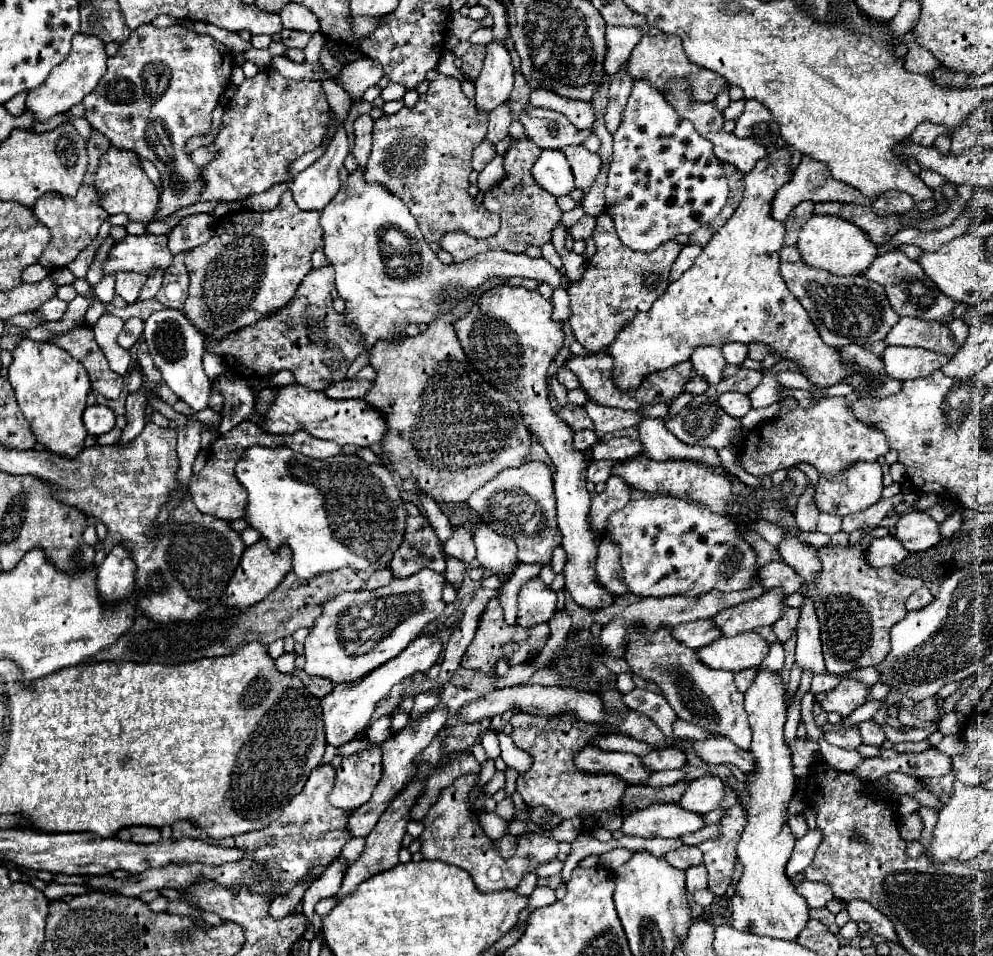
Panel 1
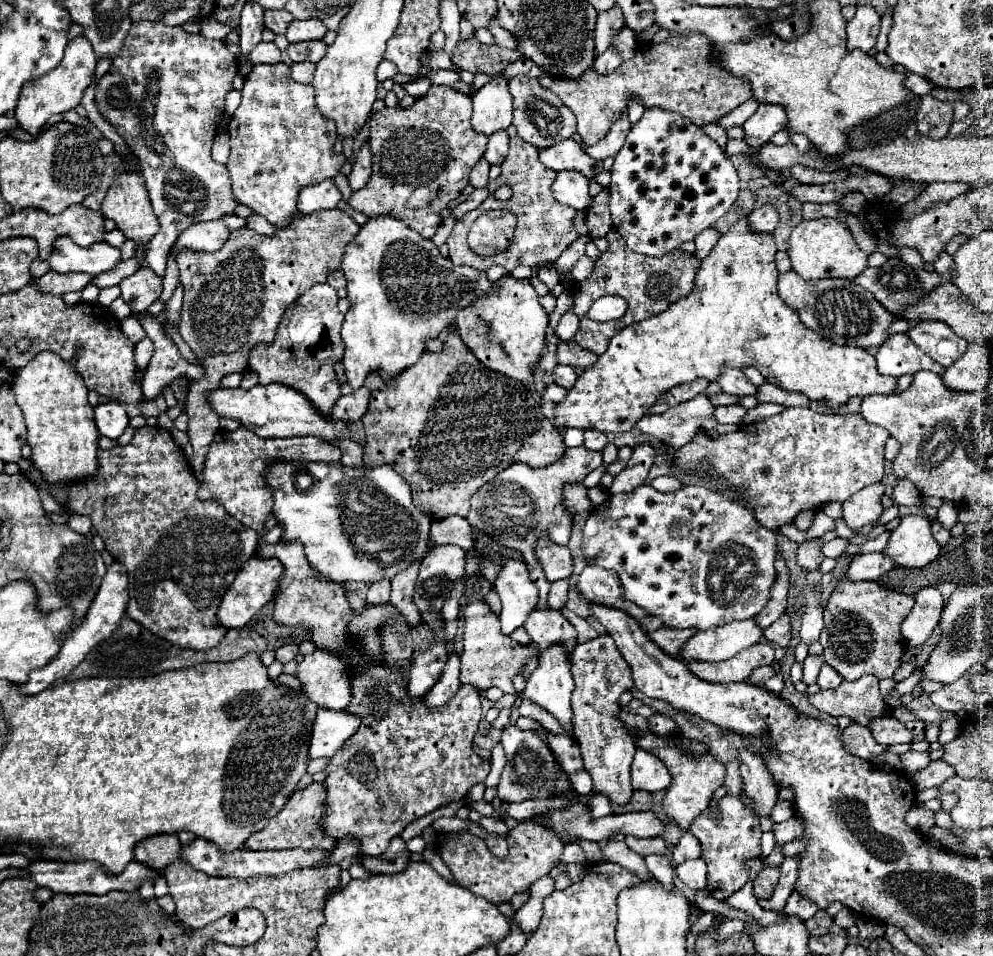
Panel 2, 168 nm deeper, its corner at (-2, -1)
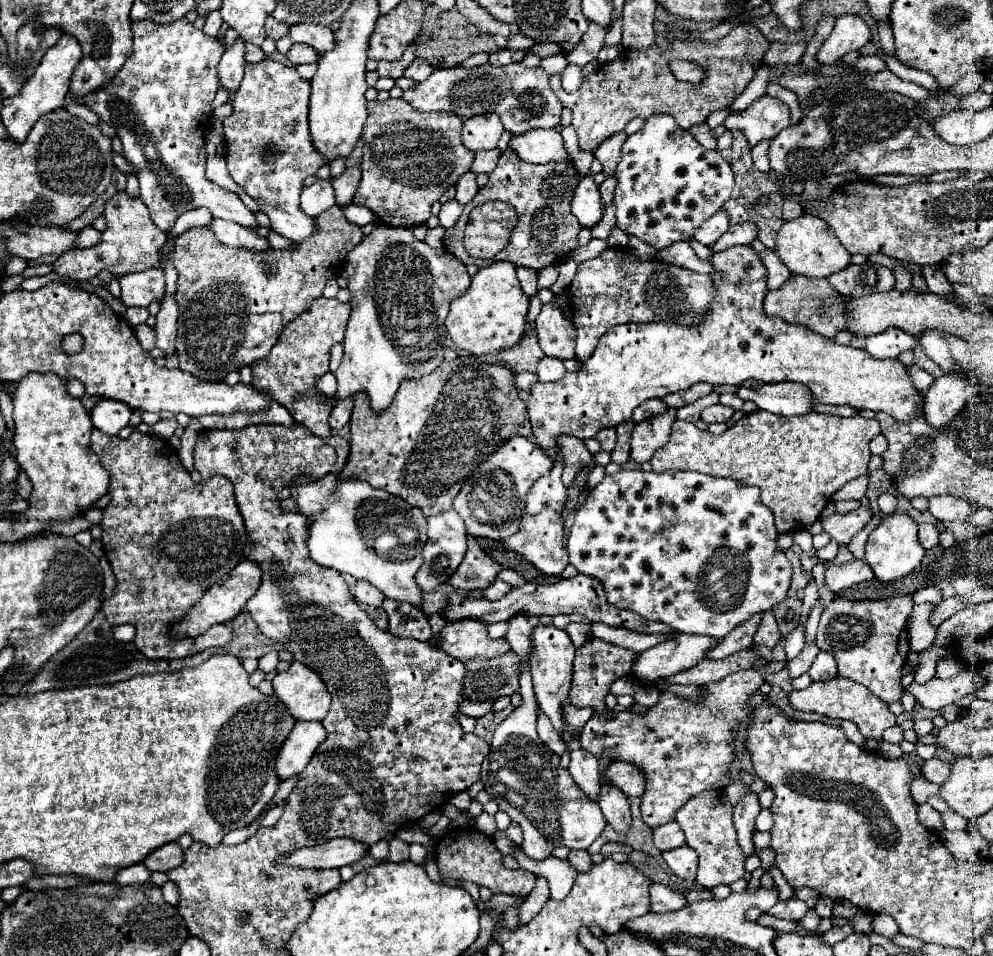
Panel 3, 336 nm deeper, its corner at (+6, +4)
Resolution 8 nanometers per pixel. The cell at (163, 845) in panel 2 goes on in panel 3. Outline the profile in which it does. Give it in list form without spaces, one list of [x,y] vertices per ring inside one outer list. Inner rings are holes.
[[[177,843],[163,845],[163,849],[157,849],[155,853],[151,853],[151,857],[147,857],[147,861],[143,861],[143,863],[149,871],[165,871],[167,873],[183,863],[183,849]]]

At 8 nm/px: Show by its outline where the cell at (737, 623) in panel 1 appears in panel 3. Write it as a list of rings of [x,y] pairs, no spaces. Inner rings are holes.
[[[681,633],[675,639],[667,639],[643,651],[631,673],[645,683],[655,683],[697,665],[703,659],[703,653],[711,649],[711,645],[715,645],[715,639],[711,637]]]

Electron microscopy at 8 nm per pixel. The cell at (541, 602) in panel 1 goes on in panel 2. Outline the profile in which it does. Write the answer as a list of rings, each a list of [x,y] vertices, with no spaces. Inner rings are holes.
[[[535,608],[531,610],[531,614],[525,620],[527,634],[531,636],[531,640],[545,650],[551,644],[565,644],[569,652],[573,652],[575,648],[575,628],[563,618],[563,614],[559,610],[553,608]]]

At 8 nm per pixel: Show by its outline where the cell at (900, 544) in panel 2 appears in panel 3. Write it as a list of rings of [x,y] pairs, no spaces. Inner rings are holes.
[[[893,513],[885,515],[881,523],[871,531],[867,539],[867,549],[865,549],[865,559],[875,577],[883,583],[901,579],[915,571],[921,565],[921,559],[925,555],[925,549],[917,541],[917,523],[905,515],[905,513]]]

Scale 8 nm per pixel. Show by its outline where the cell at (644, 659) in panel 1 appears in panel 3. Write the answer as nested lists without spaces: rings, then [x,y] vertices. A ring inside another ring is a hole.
[[[755,793],[745,795],[733,811],[733,821],[735,821],[735,829],[737,829],[737,843],[741,847],[741,851],[745,853],[745,857],[755,853],[753,847],[753,833],[755,833],[755,817],[759,815],[761,807],[759,807],[759,799]]]

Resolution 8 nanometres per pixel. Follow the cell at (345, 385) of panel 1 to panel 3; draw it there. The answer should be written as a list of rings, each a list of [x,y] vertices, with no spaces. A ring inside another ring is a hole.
[[[349,397],[347,401],[337,401],[337,405],[333,407],[331,417],[329,417],[331,429],[345,427],[349,423],[349,419],[351,419],[351,411],[353,411],[353,397]]]

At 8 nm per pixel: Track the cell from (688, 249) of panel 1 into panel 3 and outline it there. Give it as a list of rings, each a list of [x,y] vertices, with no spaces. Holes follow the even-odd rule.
[[[719,211],[715,213],[711,219],[707,219],[697,231],[695,231],[695,239],[703,245],[713,245],[725,231],[729,229],[729,215],[727,211]]]

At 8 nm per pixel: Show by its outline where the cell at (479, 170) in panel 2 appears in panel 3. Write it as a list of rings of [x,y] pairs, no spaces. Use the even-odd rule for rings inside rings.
[[[465,173],[459,183],[457,183],[457,195],[455,195],[455,201],[461,203],[461,205],[467,205],[477,193],[477,183],[475,183],[475,173]]]

